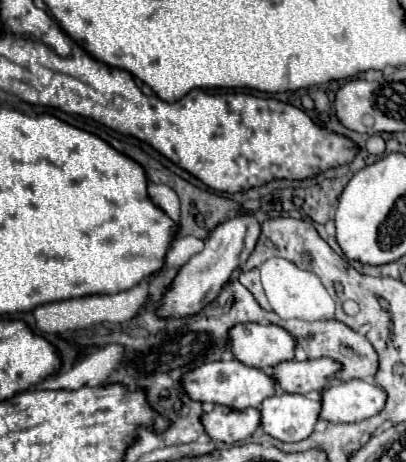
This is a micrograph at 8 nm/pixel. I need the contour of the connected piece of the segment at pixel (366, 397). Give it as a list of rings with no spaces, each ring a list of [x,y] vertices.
[[[346,380],[322,388],[320,420],[362,422],[384,408],[386,394],[370,380]]]

